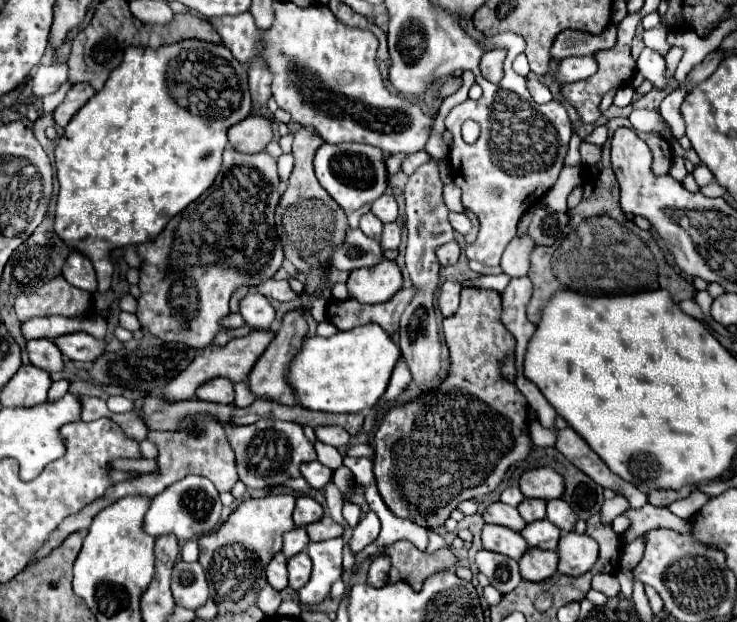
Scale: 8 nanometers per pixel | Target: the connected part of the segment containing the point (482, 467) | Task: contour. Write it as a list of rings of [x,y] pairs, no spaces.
[[[462,289],[460,307],[452,317],[444,319],[444,341],[450,349],[450,369],[438,389],[396,405],[386,411],[374,433],[374,479],[386,507],[402,519],[410,519],[420,527],[436,529],[446,523],[460,501],[480,499],[492,493],[506,471],[524,461],[530,453],[528,435],[528,403],[526,397],[500,375],[502,359],[516,345],[514,335],[500,321],[500,293],[484,289]]]

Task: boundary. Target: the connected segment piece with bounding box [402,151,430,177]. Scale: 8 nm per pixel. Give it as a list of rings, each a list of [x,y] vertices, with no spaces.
[[[422,151],[422,153],[414,153],[414,155],[408,155],[408,157],[402,161],[402,171],[410,177],[410,175],[414,173],[414,169],[420,167],[422,163],[426,163],[428,159],[430,159],[430,155],[428,155],[426,151]]]

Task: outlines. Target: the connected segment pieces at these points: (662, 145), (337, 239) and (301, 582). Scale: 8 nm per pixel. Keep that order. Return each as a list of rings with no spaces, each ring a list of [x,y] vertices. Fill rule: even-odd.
[[[638,131],[638,137],[648,143],[648,147],[652,149],[652,157],[654,157],[654,163],[652,163],[652,171],[656,175],[666,175],[668,169],[670,169],[670,163],[672,163],[672,149],[670,149],[670,143],[660,139],[658,135],[652,135],[652,133],[640,133]]]
[[[300,127],[294,133],[292,153],[296,157],[296,165],[287,181],[282,203],[276,209],[276,229],[278,229],[280,241],[284,245],[284,255],[296,269],[300,269],[306,275],[308,293],[318,289],[326,281],[324,275],[328,273],[328,257],[330,257],[330,253],[334,253],[334,247],[338,247],[342,243],[342,235],[348,229],[346,213],[342,209],[338,209],[338,203],[334,203],[334,199],[322,189],[322,185],[318,183],[318,179],[314,175],[312,159],[314,159],[316,149],[322,143],[324,143],[324,139],[308,127]],[[308,199],[318,199],[322,203],[302,203]]]
[[[304,551],[288,561],[288,575],[292,589],[298,591],[300,587],[304,587],[310,581],[310,573],[312,573],[312,561]]]

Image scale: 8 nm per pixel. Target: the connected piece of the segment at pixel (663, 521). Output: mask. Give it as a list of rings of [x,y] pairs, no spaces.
[[[644,505],[642,509],[630,509],[626,511],[626,515],[632,521],[632,527],[624,533],[624,541],[630,543],[636,537],[644,535],[650,529],[658,529],[658,527],[666,527],[666,529],[676,529],[682,534],[691,533],[692,525],[676,515],[672,515],[668,509],[660,509],[654,505]]]

